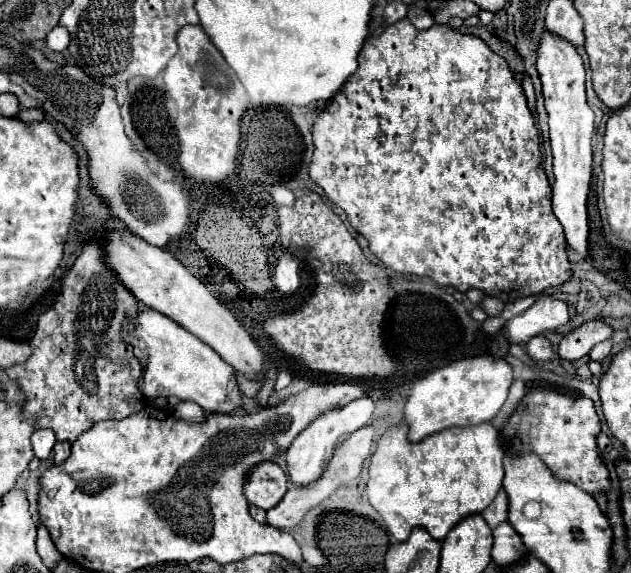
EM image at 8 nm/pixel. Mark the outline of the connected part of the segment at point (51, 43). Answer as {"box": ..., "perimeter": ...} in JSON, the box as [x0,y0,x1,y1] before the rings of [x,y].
{"box":[45,25,71,51],"perimeter":[[[57,25],[57,27],[47,35],[47,41],[45,41],[45,43],[47,43],[47,47],[49,47],[51,51],[65,51],[69,41],[71,41],[71,37],[67,35],[65,27]]]}

